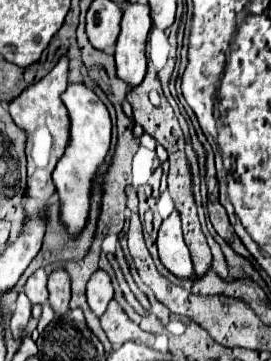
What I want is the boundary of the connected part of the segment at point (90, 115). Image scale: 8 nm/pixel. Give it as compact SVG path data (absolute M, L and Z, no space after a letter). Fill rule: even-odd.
M69 84L61 100L67 106L69 118L71 118L71 142L53 172L53 182L61 198L63 224L67 224L69 232L79 232L79 228L83 228L87 220L89 188L91 188L93 176L97 168L103 164L109 144L111 144L111 118L103 102L97 98L97 94L83 84Z

